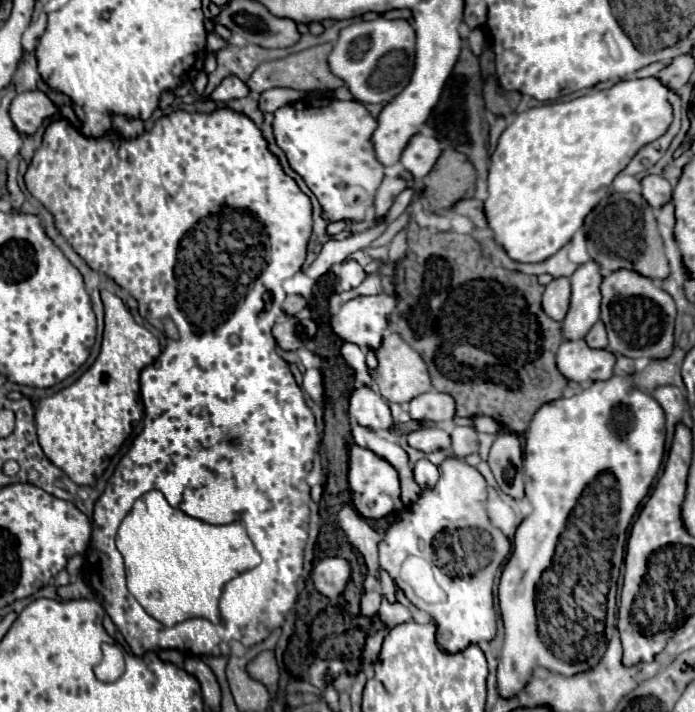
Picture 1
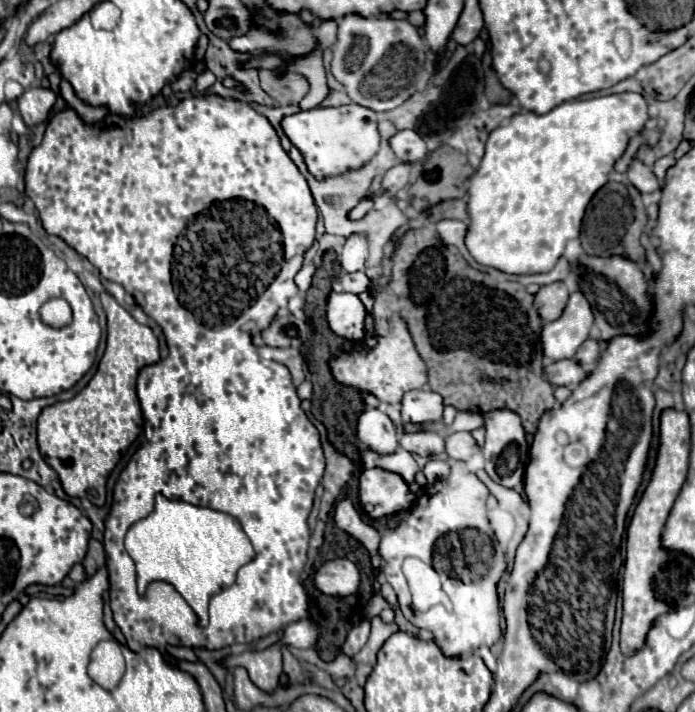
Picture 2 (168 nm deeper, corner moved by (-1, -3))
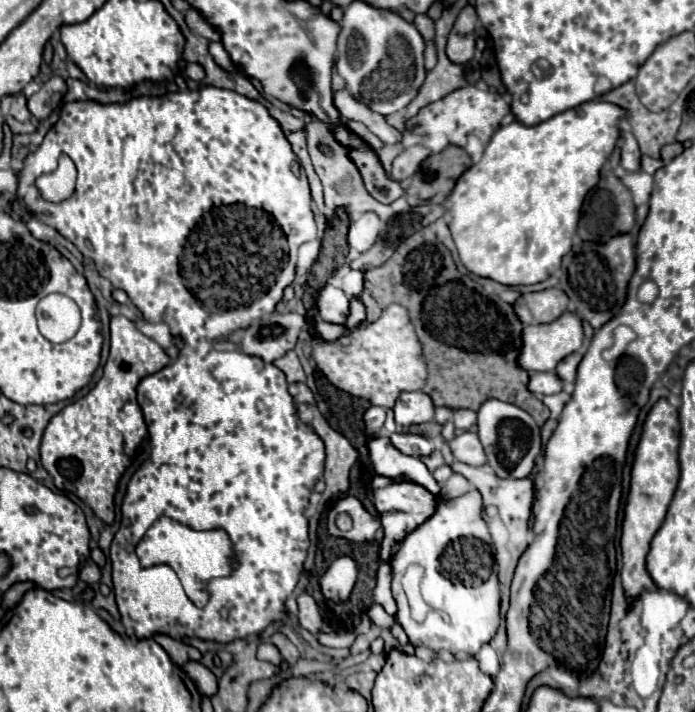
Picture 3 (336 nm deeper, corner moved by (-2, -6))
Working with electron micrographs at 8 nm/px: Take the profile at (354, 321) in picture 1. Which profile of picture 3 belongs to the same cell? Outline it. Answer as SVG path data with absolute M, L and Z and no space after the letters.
M326 285L318 293L318 315L334 325L344 325L350 313L350 301L342 289Z

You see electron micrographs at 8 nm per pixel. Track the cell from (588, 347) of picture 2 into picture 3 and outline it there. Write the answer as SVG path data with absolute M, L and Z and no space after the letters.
M576 351L576 353L568 355L566 359L562 359L562 363L556 367L556 373L560 375L560 379L564 383L574 383L576 369L578 369L578 363L580 361L582 361L582 351Z

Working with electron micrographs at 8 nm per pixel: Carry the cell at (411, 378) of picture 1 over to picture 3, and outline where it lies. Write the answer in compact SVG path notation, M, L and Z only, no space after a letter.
M390 305L376 323L348 329L334 343L310 339L308 345L318 369L334 387L354 397L364 397L372 405L394 407L400 393L422 389L428 377L426 363L422 359L422 345L418 343L414 325L402 305Z

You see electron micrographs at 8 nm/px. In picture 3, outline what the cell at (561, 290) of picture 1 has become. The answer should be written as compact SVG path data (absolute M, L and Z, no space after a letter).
M560 287L544 289L538 293L526 293L514 303L514 311L524 325L552 323L568 307L566 293Z

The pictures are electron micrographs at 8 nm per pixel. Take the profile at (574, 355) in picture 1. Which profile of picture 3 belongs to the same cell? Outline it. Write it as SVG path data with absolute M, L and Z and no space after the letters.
M534 371L534 373L530 375L530 383L528 383L528 389L530 389L536 397L560 393L562 387L564 387L564 383L562 383L562 379L558 379L558 375L554 375L554 371L548 371L548 373Z

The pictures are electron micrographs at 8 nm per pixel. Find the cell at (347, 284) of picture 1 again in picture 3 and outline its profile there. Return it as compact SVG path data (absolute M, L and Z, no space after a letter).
M364 213L358 221L350 223L350 231L348 231L348 243L352 249L356 251L368 251L376 237L380 235L382 229L382 221L374 215L374 213Z

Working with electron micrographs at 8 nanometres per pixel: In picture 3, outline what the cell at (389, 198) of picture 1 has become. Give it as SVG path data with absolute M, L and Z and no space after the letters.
M416 145L416 147L410 147L410 149L404 149L392 163L392 179L402 183L404 179L412 177L416 173L416 169L420 167L420 163L430 155L430 151L422 145Z

